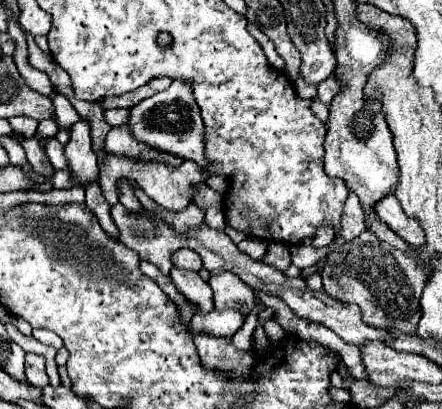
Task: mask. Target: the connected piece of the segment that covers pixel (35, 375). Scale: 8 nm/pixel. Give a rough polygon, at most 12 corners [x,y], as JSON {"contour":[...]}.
{"contour":[[26,355],[24,373],[40,389],[48,385],[44,357]]}

